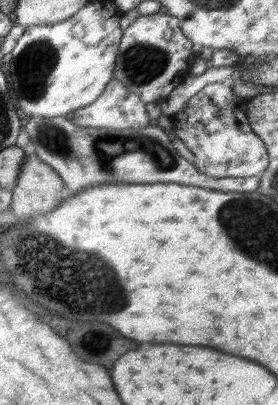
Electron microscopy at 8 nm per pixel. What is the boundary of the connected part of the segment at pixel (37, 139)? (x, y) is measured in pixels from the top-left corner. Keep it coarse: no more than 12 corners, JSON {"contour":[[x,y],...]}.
{"contour":[[31,116],[29,152],[65,196],[100,184],[250,192],[261,175],[212,178],[155,123],[78,127]]}

